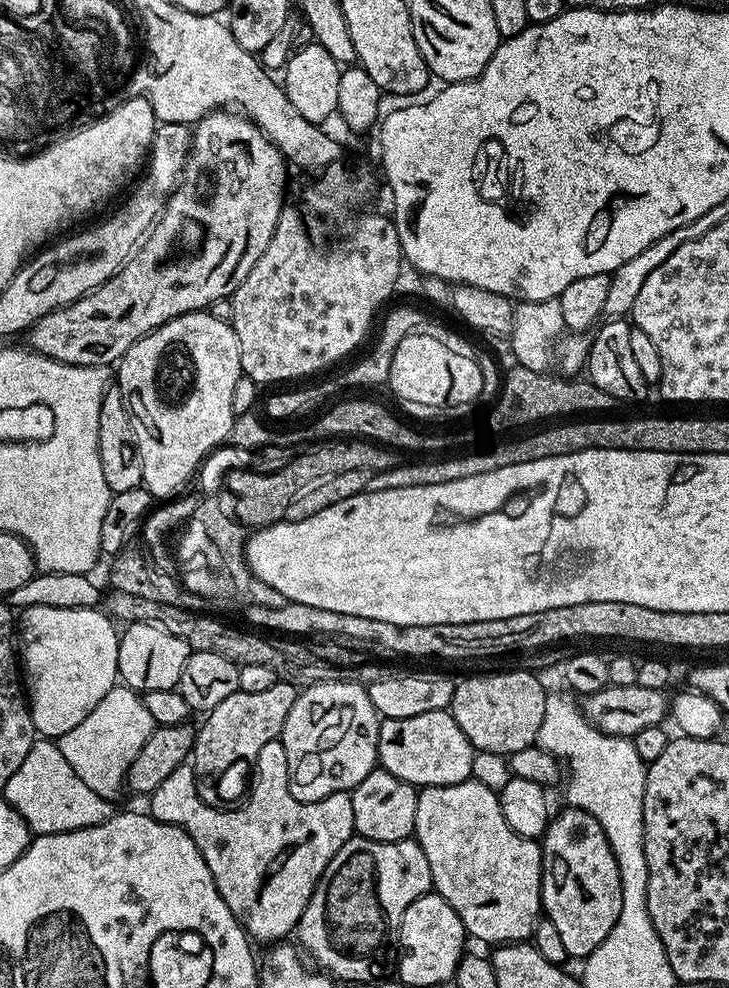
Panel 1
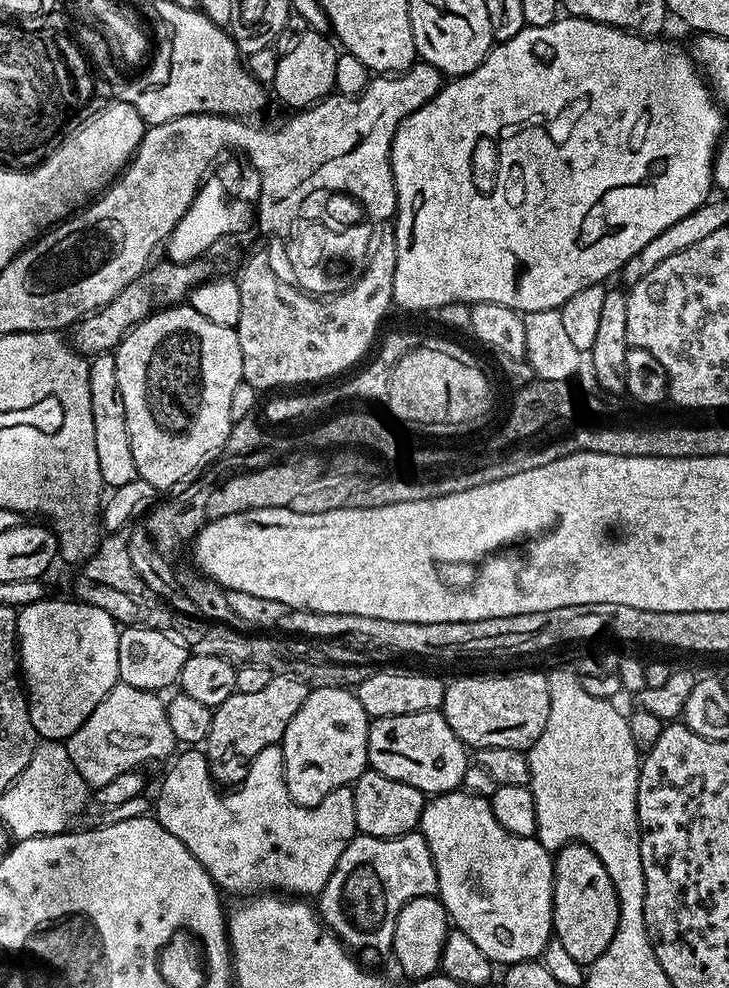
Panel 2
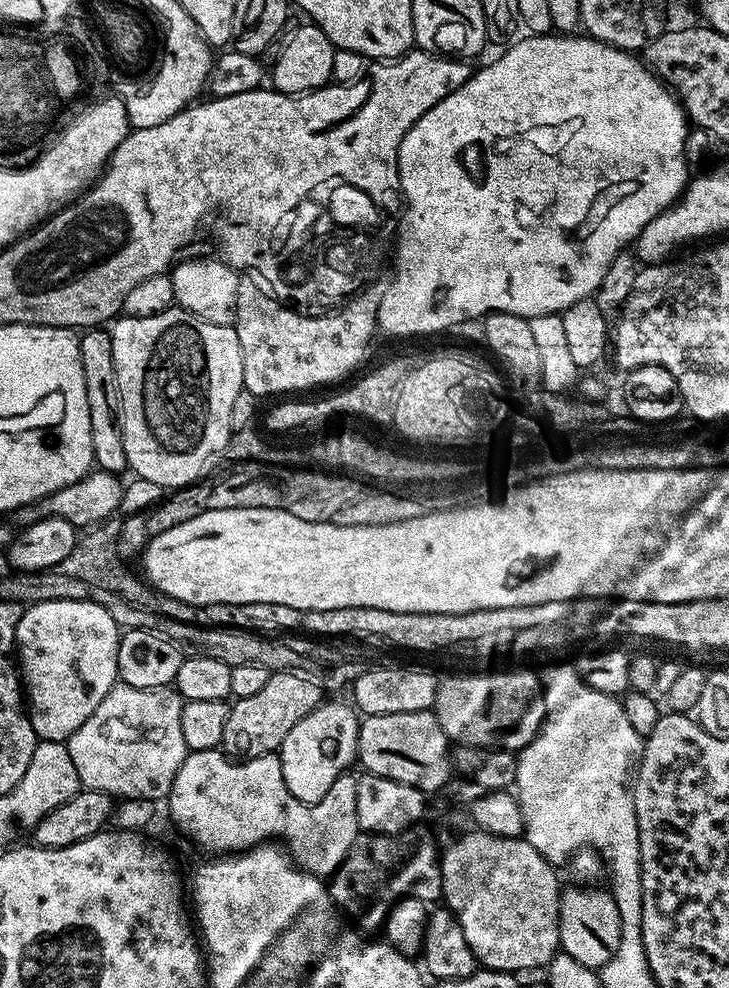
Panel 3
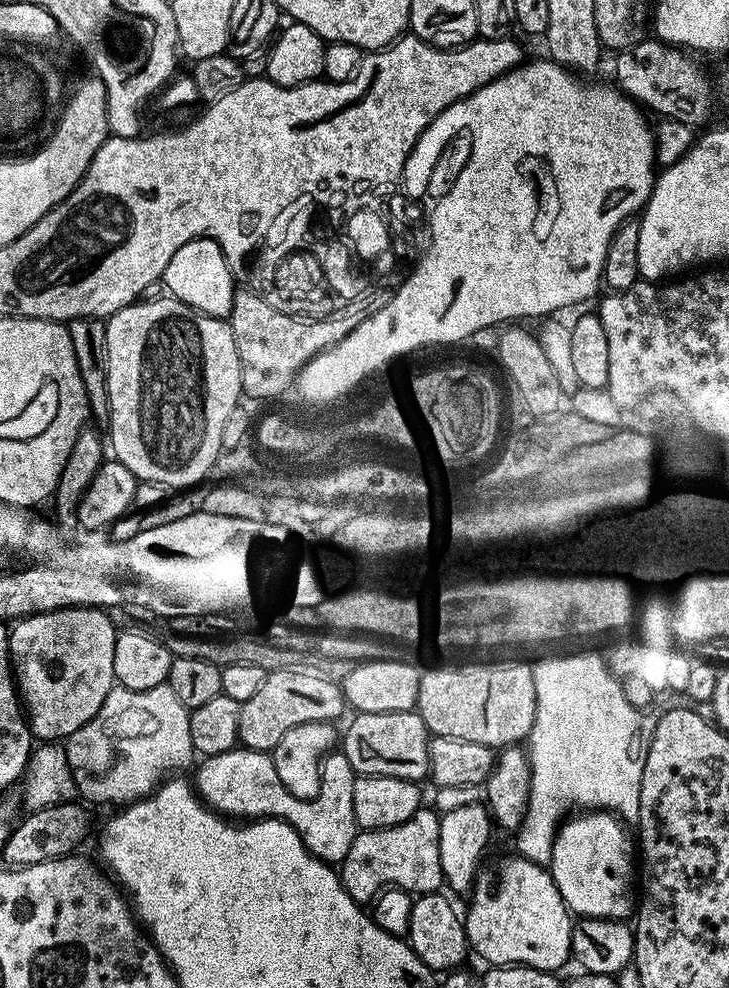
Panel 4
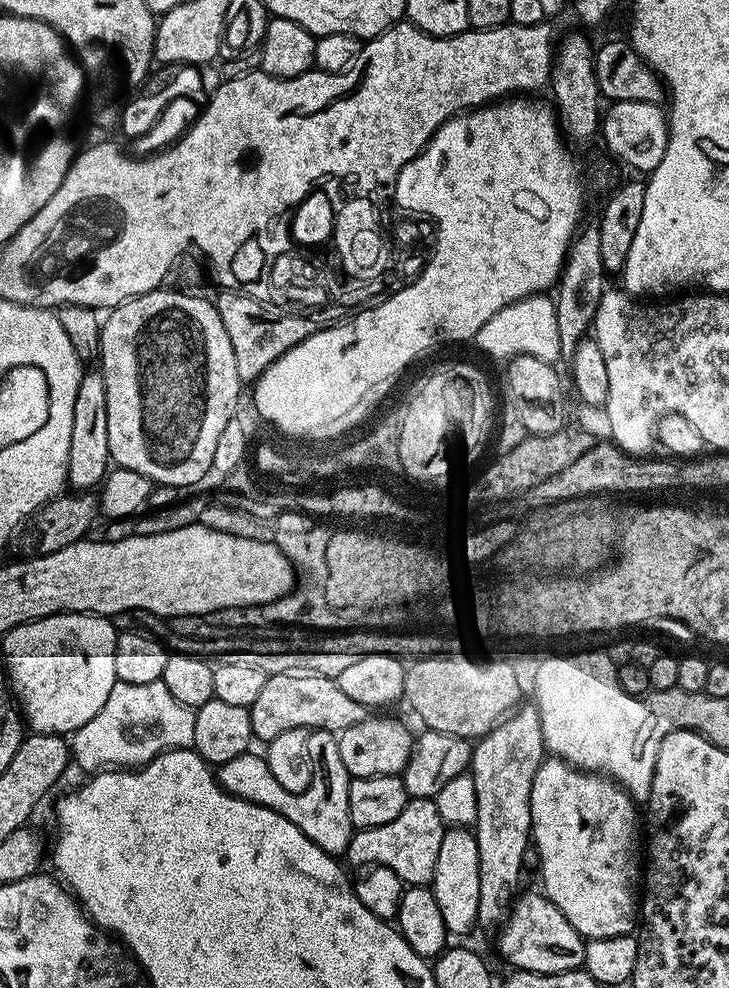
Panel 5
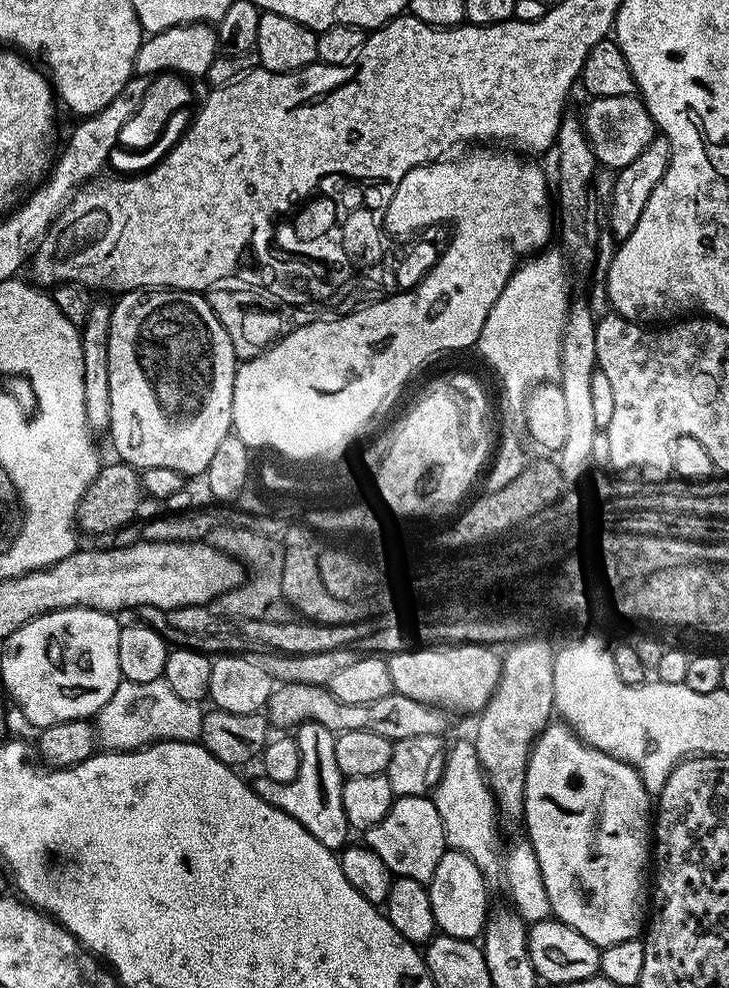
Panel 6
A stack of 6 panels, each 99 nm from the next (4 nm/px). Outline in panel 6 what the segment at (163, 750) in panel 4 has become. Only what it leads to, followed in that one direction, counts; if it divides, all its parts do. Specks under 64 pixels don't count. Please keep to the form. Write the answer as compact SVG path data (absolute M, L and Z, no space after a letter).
M162 678L154 682L130 682L121 679L118 690L110 694L110 702L102 706L102 710L94 717L94 727L99 740L105 749L114 752L134 752L138 748L147 748L158 740L187 740L199 741L202 734L202 722L204 721L205 709L200 704L186 702L186 698L178 698L174 690Z

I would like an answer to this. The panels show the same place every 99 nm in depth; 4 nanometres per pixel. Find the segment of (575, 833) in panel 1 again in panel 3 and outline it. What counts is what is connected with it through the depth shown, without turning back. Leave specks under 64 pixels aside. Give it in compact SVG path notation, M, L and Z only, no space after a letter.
M576 886L580 888L565 887L560 893L560 947L570 958L582 962L582 966L602 969L618 950L618 938L622 938L622 918L618 918L618 906L614 906L611 891L604 892L600 886Z

